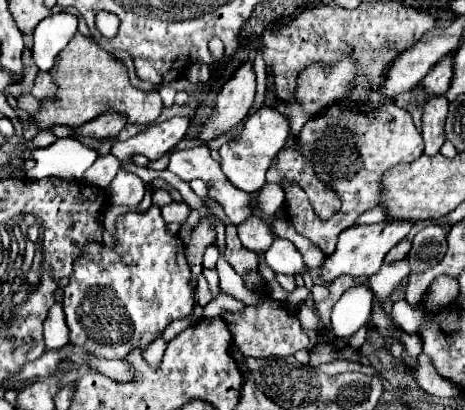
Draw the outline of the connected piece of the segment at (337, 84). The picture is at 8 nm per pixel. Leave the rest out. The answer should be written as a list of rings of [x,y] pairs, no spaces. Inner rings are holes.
[[[343,56],[339,60],[339,66],[335,66],[333,70],[325,68],[325,66],[309,66],[303,70],[303,74],[299,76],[299,86],[297,86],[297,102],[281,102],[275,100],[275,106],[281,114],[291,116],[291,138],[297,136],[297,132],[303,128],[303,122],[307,122],[307,118],[311,116],[311,112],[317,112],[319,108],[331,104],[333,100],[337,100],[339,96],[343,96],[347,90],[351,90],[351,80],[355,76],[355,64],[353,60],[349,60],[347,56]]]

